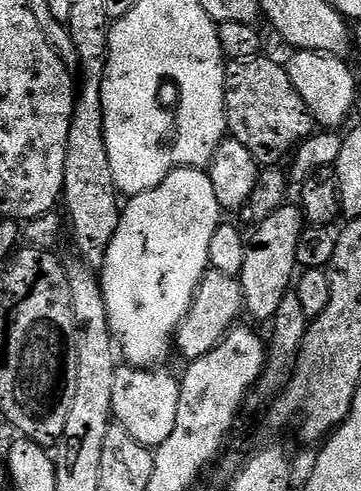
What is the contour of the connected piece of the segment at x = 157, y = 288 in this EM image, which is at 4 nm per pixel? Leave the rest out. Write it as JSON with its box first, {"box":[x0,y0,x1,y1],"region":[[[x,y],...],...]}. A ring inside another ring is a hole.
{"box":[98,167,222,369],"region":[[[195,167],[171,171],[157,187],[141,195],[133,195],[125,203],[128,204],[123,204],[120,220],[98,267],[100,293],[106,307],[108,334],[119,354],[120,351],[124,354],[123,362],[129,367],[156,369],[167,364],[164,362],[168,359],[168,350],[173,350],[176,328],[187,315],[196,296],[196,287],[209,270],[210,237],[214,237],[220,228],[222,208],[214,197],[208,175]]]}

